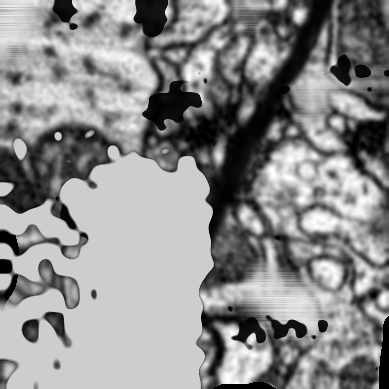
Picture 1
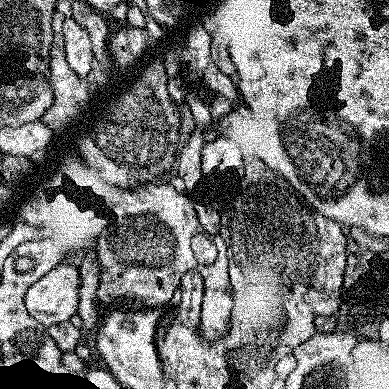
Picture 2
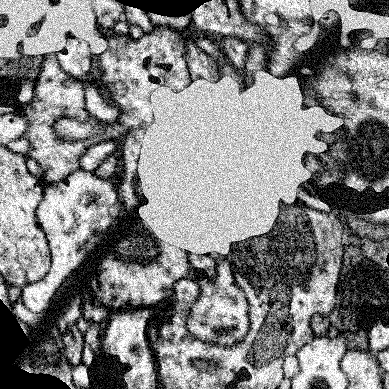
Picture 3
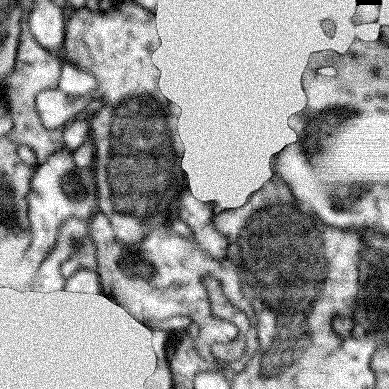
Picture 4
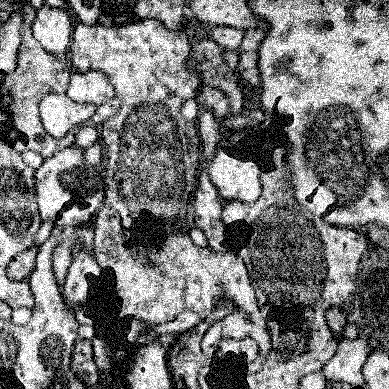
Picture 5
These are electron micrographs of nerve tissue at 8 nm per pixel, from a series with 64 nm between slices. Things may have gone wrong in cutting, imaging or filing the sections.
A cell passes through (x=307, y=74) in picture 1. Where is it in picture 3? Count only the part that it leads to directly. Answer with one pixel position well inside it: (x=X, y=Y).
(x=56, y=96)

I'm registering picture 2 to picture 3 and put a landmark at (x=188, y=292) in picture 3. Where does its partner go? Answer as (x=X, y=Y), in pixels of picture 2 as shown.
(x=192, y=290)

